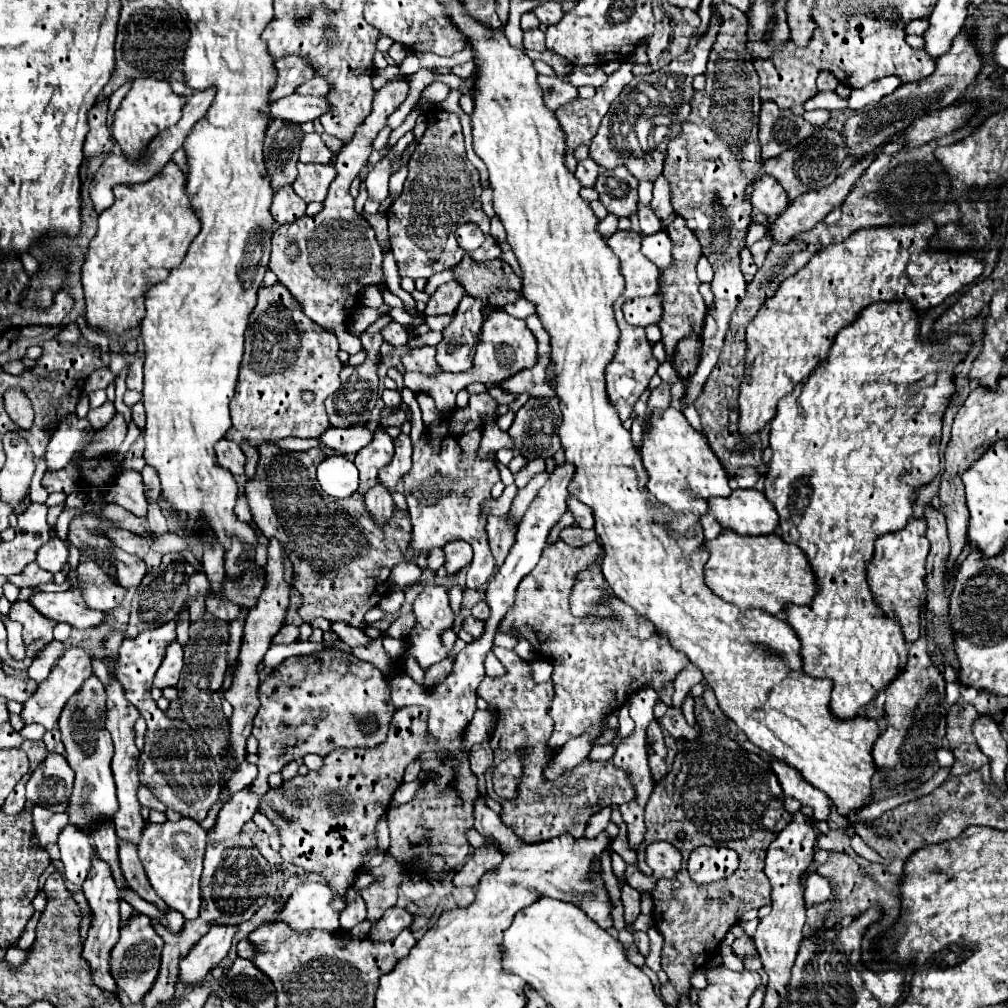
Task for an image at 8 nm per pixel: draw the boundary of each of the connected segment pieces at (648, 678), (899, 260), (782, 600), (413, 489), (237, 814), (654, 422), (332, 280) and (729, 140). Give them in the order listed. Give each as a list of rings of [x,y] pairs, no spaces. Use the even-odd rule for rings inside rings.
[[[558,539],[552,545],[546,545],[542,551],[542,557],[536,565],[536,569],[532,569],[518,585],[516,591],[516,603],[512,607],[512,611],[506,613],[506,617],[500,623],[500,631],[506,635],[512,635],[516,639],[526,639],[532,649],[540,655],[544,655],[550,665],[554,667],[552,671],[552,679],[554,679],[554,699],[550,703],[550,717],[554,719],[554,731],[548,739],[548,757],[558,753],[570,739],[584,735],[590,727],[600,727],[602,735],[596,737],[592,743],[594,745],[604,745],[610,743],[618,731],[608,727],[608,717],[624,707],[630,701],[630,695],[642,687],[652,687],[656,691],[662,691],[666,683],[674,681],[676,675],[688,665],[686,655],[682,655],[680,651],[674,651],[670,647],[670,643],[666,643],[666,639],[662,639],[654,627],[650,627],[644,619],[638,619],[638,615],[634,615],[634,609],[630,609],[628,605],[612,599],[612,595],[608,597],[608,601],[612,603],[612,607],[616,609],[618,605],[618,615],[616,617],[586,617],[586,619],[578,619],[572,615],[570,607],[568,607],[568,599],[572,593],[572,587],[576,583],[576,575],[588,567],[590,563],[596,563],[598,559],[598,541],[592,541],[588,545],[582,547],[572,547],[568,543],[564,543],[562,539]]]
[[[916,223],[916,225],[894,225],[894,227],[872,227],[858,229],[846,241],[838,245],[830,245],[818,251],[806,267],[802,267],[796,275],[784,279],[774,293],[774,297],[766,299],[758,315],[746,327],[746,360],[745,377],[740,385],[738,397],[738,435],[748,437],[766,427],[776,415],[778,401],[792,393],[792,389],[812,373],[812,369],[826,357],[830,343],[836,333],[852,323],[862,307],[868,307],[876,301],[910,301],[914,311],[924,313],[936,305],[940,305],[950,295],[958,293],[966,285],[972,285],[982,275],[982,263],[948,251],[928,249],[928,237],[936,233],[932,223]]]
[[[722,531],[716,539],[704,541],[702,549],[710,551],[710,559],[704,567],[706,585],[742,609],[756,607],[776,615],[786,603],[810,603],[814,597],[816,583],[806,555],[796,545],[782,541],[776,533],[742,537],[734,531]]]
[[[488,393],[470,395],[470,403],[466,409],[452,411],[450,415],[442,417],[442,423],[438,427],[424,431],[424,437],[414,445],[414,457],[412,457],[414,465],[412,465],[410,473],[404,475],[404,479],[402,479],[404,497],[408,501],[408,513],[410,513],[412,525],[414,525],[410,545],[404,553],[404,561],[414,563],[416,555],[428,553],[430,549],[436,549],[436,547],[444,547],[448,541],[462,539],[462,541],[472,545],[473,551],[473,559],[466,575],[466,587],[468,589],[482,587],[490,579],[494,569],[504,563],[504,559],[506,559],[506,555],[514,543],[514,537],[506,531],[516,531],[516,523],[510,521],[506,515],[504,517],[488,517],[488,523],[484,519],[480,519],[482,501],[490,497],[492,485],[496,481],[500,481],[498,469],[496,469],[492,459],[486,459],[486,461],[476,459],[476,449],[480,445],[480,435],[482,435],[482,415],[484,413],[490,413],[490,415],[496,413],[494,399]]]
[[[336,649],[322,653],[288,657],[258,687],[260,709],[254,717],[252,735],[258,739],[258,777],[252,791],[238,791],[220,809],[216,825],[208,829],[208,841],[224,841],[240,835],[242,825],[258,811],[260,795],[268,789],[268,775],[278,773],[288,761],[316,753],[326,757],[338,747],[372,749],[386,739],[386,731],[394,712],[390,712],[390,691],[386,675],[370,663],[352,663],[356,657]],[[366,715],[376,717],[378,729],[366,735],[358,729],[358,721]]]
[[[674,407],[652,411],[646,425],[646,433],[642,435],[640,455],[648,473],[646,487],[650,495],[654,495],[660,505],[670,507],[676,513],[690,511],[696,517],[702,517],[708,511],[708,497],[726,497],[732,493],[728,485],[728,475],[714,451],[710,451],[706,437],[698,433],[688,423],[688,419]]]
[[[406,75],[388,81],[380,91],[374,95],[374,107],[372,113],[366,117],[366,123],[362,125],[362,131],[354,135],[350,143],[344,145],[344,149],[338,153],[338,159],[334,163],[338,175],[332,181],[328,189],[328,197],[324,199],[324,209],[314,215],[308,221],[294,221],[288,225],[282,225],[272,235],[272,255],[268,269],[278,277],[278,281],[298,299],[302,305],[302,311],[316,321],[320,327],[326,327],[328,331],[334,331],[340,343],[340,349],[344,349],[348,355],[356,355],[362,345],[358,337],[352,337],[348,333],[348,319],[356,307],[358,291],[364,289],[370,283],[382,283],[382,249],[374,237],[374,231],[370,231],[368,221],[354,211],[354,197],[350,195],[350,183],[358,177],[362,167],[368,163],[368,157],[372,153],[372,139],[378,135],[380,129],[386,125],[386,117],[406,99],[410,89],[410,81]],[[290,243],[298,243],[298,259],[290,259],[286,255],[286,247]]]
[[[720,1],[718,11],[722,11],[722,27],[718,31],[718,39],[710,51],[710,61],[708,61],[708,69],[706,69],[706,89],[702,93],[694,93],[692,99],[692,111],[690,111],[690,119],[686,119],[686,125],[682,125],[682,135],[678,139],[672,139],[668,143],[668,153],[666,153],[666,161],[664,161],[664,177],[670,185],[670,193],[672,193],[672,207],[674,211],[686,219],[688,227],[692,229],[692,233],[698,237],[700,245],[702,245],[702,253],[706,255],[706,259],[710,261],[712,269],[714,269],[714,279],[712,279],[712,293],[714,293],[714,301],[708,307],[706,313],[706,321],[704,321],[704,331],[702,331],[702,355],[700,355],[700,365],[696,369],[696,373],[690,377],[688,381],[688,389],[686,389],[686,403],[694,403],[694,399],[700,395],[702,385],[706,383],[710,371],[714,369],[714,365],[718,363],[718,355],[724,343],[724,335],[730,323],[730,315],[734,311],[734,307],[738,305],[738,301],[744,295],[746,289],[746,281],[744,275],[740,271],[740,249],[744,245],[744,235],[748,231],[748,225],[752,221],[752,205],[750,201],[744,197],[744,187],[748,185],[750,177],[756,177],[756,173],[760,171],[760,143],[758,143],[758,111],[760,111],[760,85],[758,85],[758,75],[754,71],[752,59],[750,55],[746,55],[746,15],[742,11],[738,11],[736,7]],[[716,215],[720,215],[722,225],[716,227]]]

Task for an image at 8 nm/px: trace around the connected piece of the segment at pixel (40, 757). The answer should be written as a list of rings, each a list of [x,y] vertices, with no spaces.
[[[32,741],[32,743],[28,743],[28,749],[32,749],[32,751],[28,751],[28,759],[30,759],[30,773],[44,761],[44,757],[46,757],[46,747],[44,747],[44,743],[42,741]]]

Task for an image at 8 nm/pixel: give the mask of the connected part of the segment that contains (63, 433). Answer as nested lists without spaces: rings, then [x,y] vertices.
[[[68,415],[60,423],[60,431],[54,433],[46,447],[46,471],[56,473],[64,469],[74,451],[84,449],[94,437],[94,429],[86,419],[76,419],[76,415]]]

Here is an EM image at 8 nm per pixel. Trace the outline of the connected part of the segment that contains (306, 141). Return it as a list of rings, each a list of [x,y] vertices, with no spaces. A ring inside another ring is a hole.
[[[318,133],[304,135],[300,143],[300,161],[302,163],[330,163],[332,151],[322,143]]]

